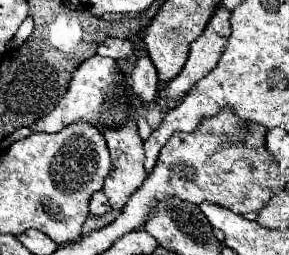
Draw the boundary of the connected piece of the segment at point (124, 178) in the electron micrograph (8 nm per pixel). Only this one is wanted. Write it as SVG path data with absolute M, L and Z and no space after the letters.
M130 117L128 121L124 121L118 127L106 127L104 129L104 139L108 143L108 151L112 157L112 171L104 181L102 191L106 193L106 197L110 199L112 209L122 209L128 201L128 197L144 183L146 179L146 169L144 169L144 149L142 149L142 139L138 135L138 127L134 117Z

